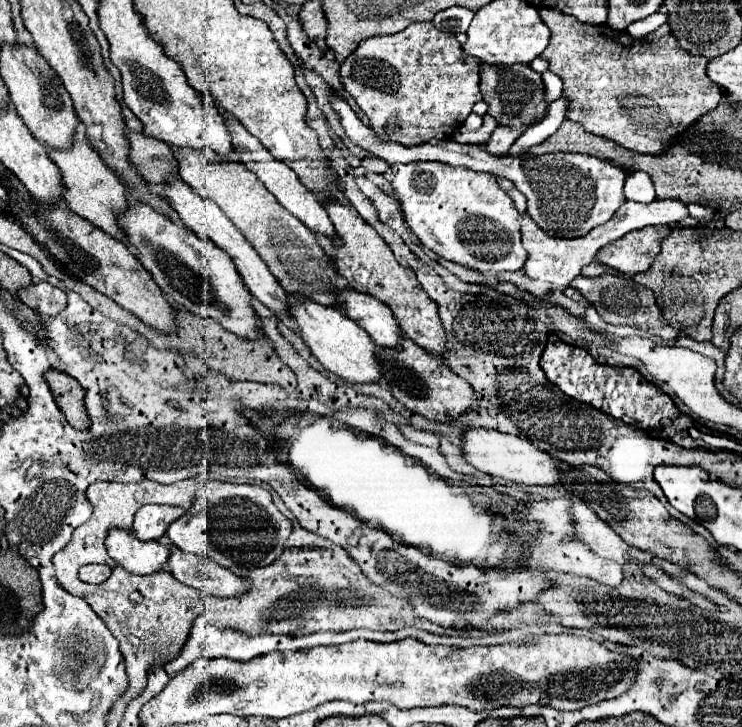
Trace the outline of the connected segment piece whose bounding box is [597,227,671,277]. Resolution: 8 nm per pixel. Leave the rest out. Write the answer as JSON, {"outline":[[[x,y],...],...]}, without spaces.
{"outline":[[[647,227],[639,231],[631,231],[625,237],[605,245],[597,253],[597,261],[633,277],[637,273],[645,273],[647,267],[653,265],[655,257],[661,251],[661,241],[671,233],[671,227]]]}

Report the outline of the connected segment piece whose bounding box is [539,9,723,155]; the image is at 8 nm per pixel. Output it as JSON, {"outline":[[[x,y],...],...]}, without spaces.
{"outline":[[[539,9],[539,13],[543,23],[551,29],[551,43],[541,57],[549,61],[549,71],[563,79],[563,95],[571,99],[567,119],[581,123],[593,135],[611,139],[641,155],[661,155],[673,145],[681,131],[691,127],[695,119],[713,111],[723,99],[723,91],[705,73],[707,59],[687,55],[687,51],[677,47],[673,35],[665,35],[655,43],[645,43],[643,39],[631,39],[623,31],[613,31],[607,25],[591,27],[557,9]]]}

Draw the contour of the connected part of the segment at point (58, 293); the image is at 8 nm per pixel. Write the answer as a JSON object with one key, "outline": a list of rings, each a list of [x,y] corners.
{"outline":[[[47,281],[31,283],[17,291],[19,301],[43,315],[57,315],[67,305],[67,295],[59,287],[49,285]]]}

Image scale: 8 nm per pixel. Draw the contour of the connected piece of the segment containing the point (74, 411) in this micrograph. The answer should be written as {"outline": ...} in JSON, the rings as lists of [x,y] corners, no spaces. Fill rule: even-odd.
{"outline":[[[49,369],[45,373],[45,381],[49,383],[49,389],[55,397],[57,407],[63,411],[65,419],[71,423],[71,427],[85,431],[87,429],[87,411],[83,407],[83,391],[79,383],[55,369]]]}

